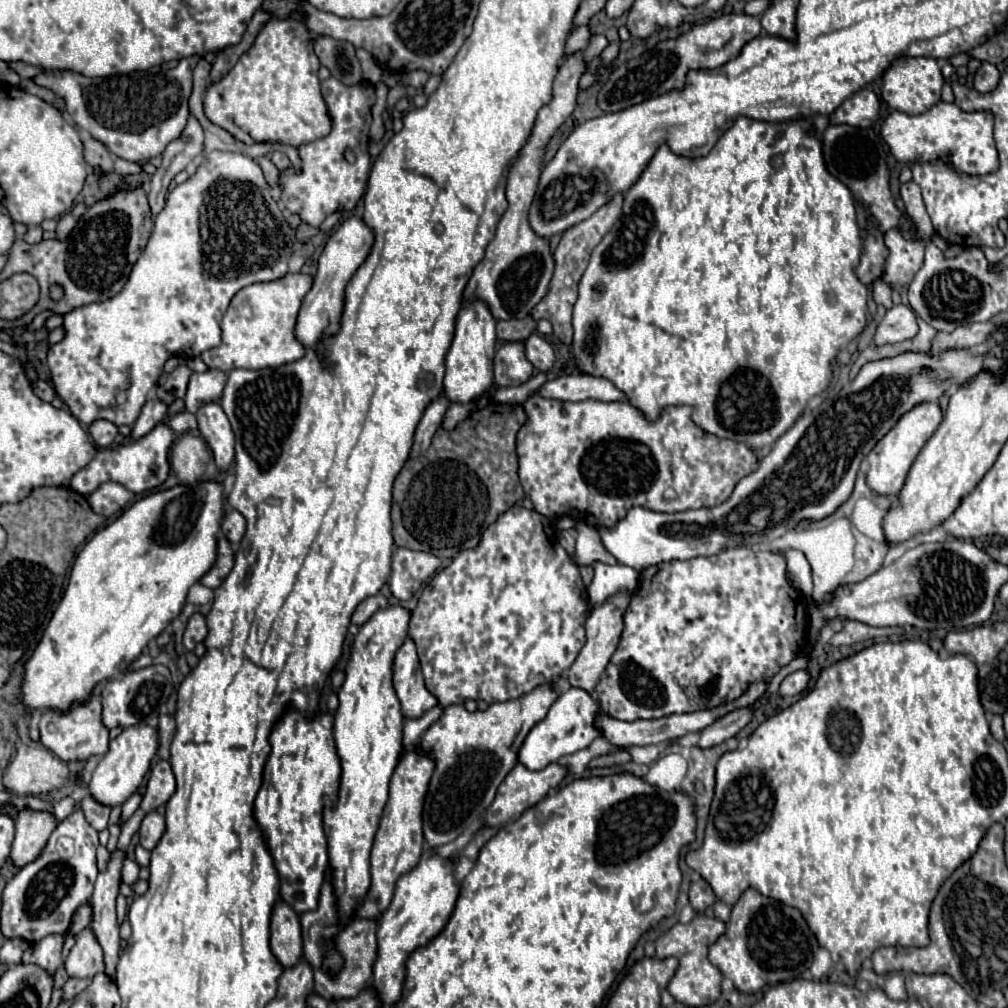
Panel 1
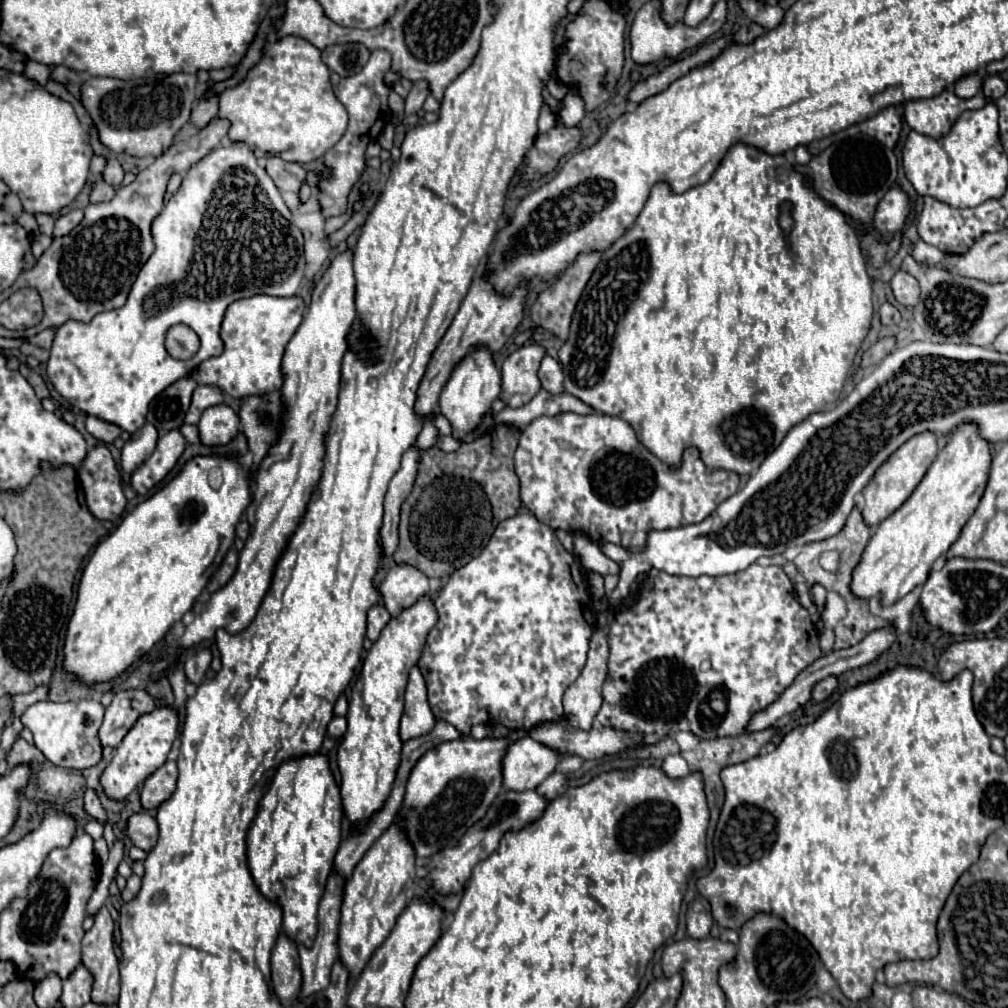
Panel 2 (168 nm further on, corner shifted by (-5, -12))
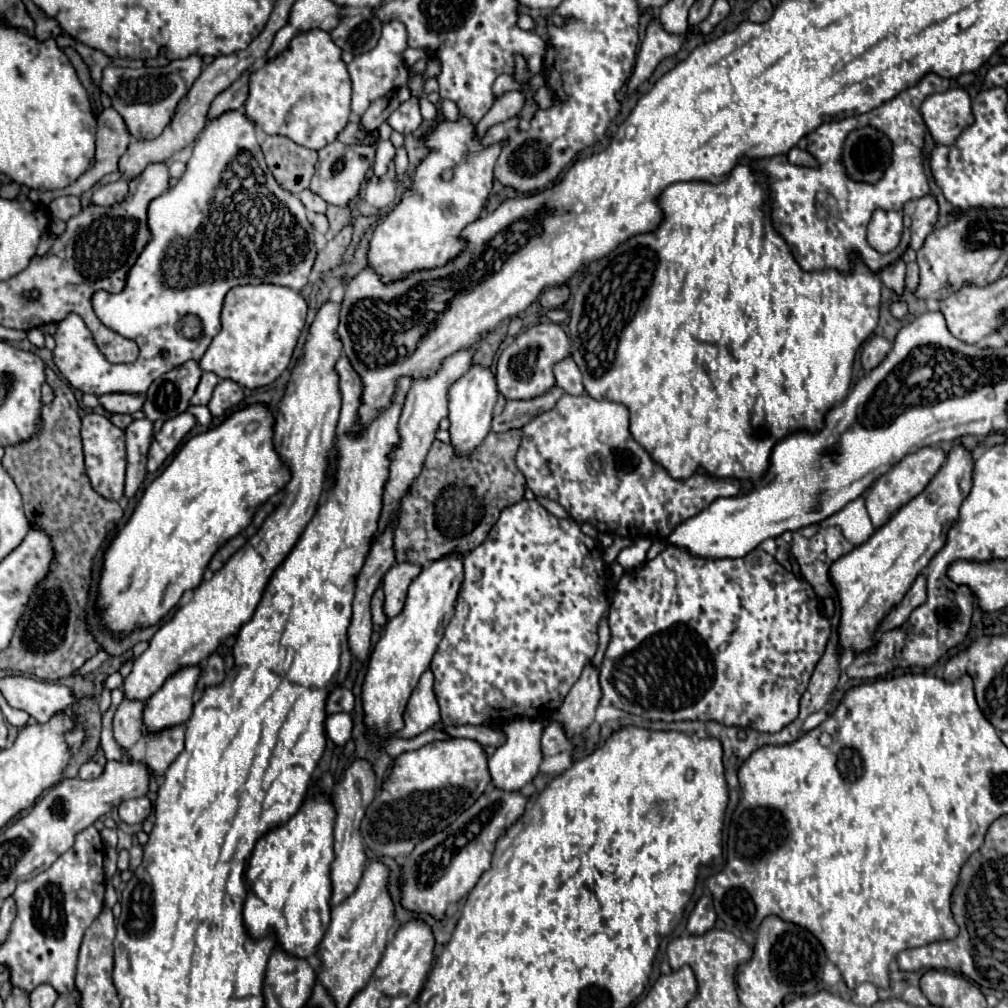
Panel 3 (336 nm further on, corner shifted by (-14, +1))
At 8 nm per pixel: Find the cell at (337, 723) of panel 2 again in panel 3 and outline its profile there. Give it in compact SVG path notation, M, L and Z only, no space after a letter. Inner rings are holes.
M334 713L326 719L326 733L336 745L344 745L352 733L352 719L348 713Z

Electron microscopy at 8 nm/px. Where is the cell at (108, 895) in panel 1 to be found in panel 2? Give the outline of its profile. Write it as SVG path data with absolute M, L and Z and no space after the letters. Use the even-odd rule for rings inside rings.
M103 906L91 930L81 940L81 962L93 976L91 1002L117 1004L119 998L119 960L113 952L113 920Z

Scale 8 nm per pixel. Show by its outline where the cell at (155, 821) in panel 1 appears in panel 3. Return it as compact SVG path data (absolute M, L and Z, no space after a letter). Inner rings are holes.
M136 797L136 799L128 799L128 801L122 801L120 807L118 807L118 815L124 823L128 825L140 825L148 819L152 811L152 803L148 797Z

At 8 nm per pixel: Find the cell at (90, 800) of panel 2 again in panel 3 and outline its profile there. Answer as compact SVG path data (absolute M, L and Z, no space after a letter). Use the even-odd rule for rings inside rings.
M94 761L82 765L82 769L80 769L80 777L82 777L82 779L96 779L96 777L100 777L102 773L104 773L104 767L98 765L98 763L94 763Z

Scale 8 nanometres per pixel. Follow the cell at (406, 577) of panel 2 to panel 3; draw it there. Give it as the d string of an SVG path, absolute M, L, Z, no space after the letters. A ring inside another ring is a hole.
M402 563L402 567L392 567L386 575L384 575L384 581L382 581L382 587L384 587L384 595L386 595L386 601L384 601L384 609L386 609L386 615L388 617L394 617L398 615L402 609L404 609L404 601L406 601L406 595L408 595L408 587L410 583L420 575L422 567L418 565L412 565L406 567L408 563Z

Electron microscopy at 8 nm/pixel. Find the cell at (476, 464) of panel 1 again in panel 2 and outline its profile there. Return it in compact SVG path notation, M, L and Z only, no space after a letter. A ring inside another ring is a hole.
M501 424L481 438L463 442L455 452L443 452L437 446L425 450L415 488L401 506L395 562L415 566L427 578L443 578L479 556L497 524L515 516L521 506L519 480L513 470L517 442L519 430Z

